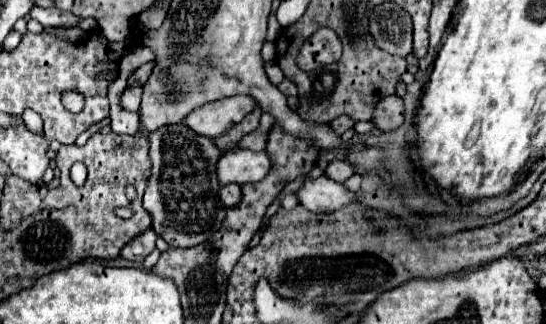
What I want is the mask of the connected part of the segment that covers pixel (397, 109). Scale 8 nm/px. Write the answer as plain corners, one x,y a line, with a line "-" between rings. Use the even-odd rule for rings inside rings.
389,95
381,99
373,111
373,125
379,131
393,131
403,123
403,99
397,95

